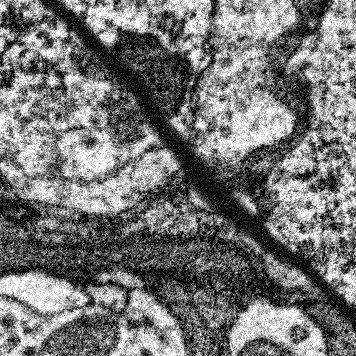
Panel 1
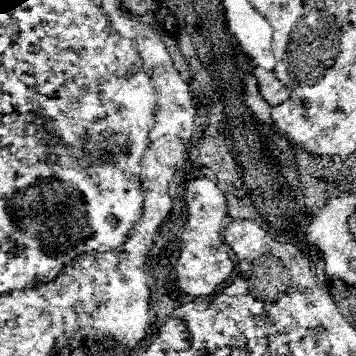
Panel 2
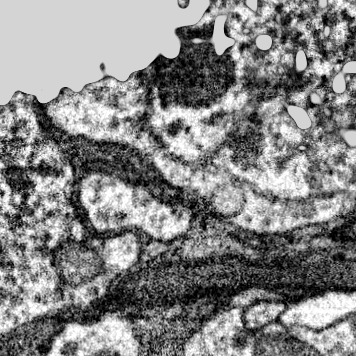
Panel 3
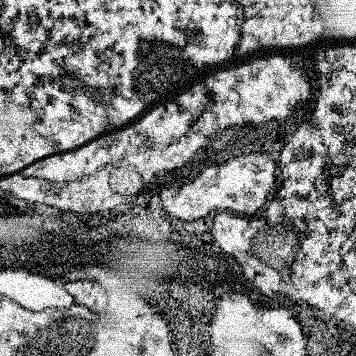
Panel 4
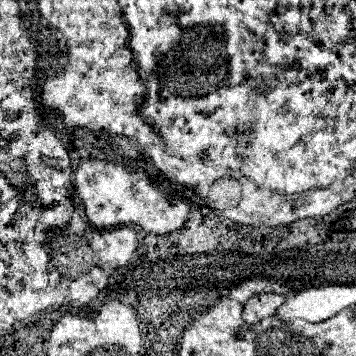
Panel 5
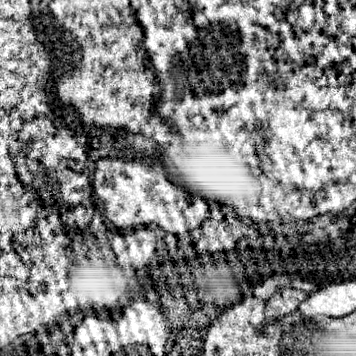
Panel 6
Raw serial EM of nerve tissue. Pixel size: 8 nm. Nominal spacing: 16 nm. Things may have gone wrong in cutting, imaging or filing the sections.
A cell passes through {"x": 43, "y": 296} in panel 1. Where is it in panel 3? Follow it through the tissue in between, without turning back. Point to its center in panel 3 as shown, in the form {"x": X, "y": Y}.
{"x": 320, "y": 311}

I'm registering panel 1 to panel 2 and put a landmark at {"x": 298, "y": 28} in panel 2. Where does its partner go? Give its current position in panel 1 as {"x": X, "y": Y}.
{"x": 54, "y": 340}

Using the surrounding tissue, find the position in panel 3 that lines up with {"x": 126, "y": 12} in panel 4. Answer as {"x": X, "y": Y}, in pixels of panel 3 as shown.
{"x": 239, "y": 4}

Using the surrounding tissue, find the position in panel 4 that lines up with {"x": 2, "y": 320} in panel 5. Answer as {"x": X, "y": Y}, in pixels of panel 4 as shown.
{"x": 349, "y": 315}

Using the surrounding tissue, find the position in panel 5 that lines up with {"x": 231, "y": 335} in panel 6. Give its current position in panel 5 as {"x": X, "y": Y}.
{"x": 208, "y": 337}

